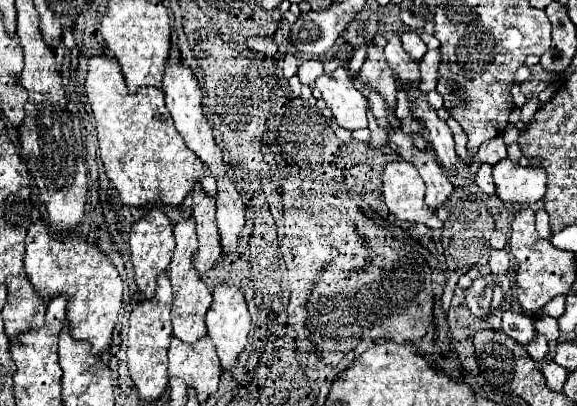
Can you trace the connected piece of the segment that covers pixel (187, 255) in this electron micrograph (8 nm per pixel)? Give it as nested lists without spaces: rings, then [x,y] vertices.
[[[191,217],[187,219],[181,219],[177,225],[175,225],[175,253],[173,253],[173,259],[171,259],[171,265],[169,265],[169,277],[171,277],[171,283],[173,283],[173,309],[171,309],[171,321],[173,321],[173,333],[181,339],[181,341],[187,341],[187,343],[195,343],[199,341],[205,333],[207,333],[207,327],[205,327],[205,313],[211,305],[211,291],[207,289],[207,285],[201,281],[199,273],[195,271],[193,267],[193,253],[195,253],[195,247],[197,247],[197,235],[195,235],[195,221]]]

